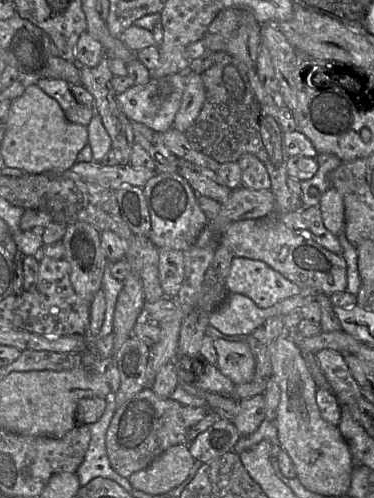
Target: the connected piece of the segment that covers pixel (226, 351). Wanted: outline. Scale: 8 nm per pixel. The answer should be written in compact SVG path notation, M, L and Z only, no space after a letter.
M214 339L220 372L235 384L252 381L255 374L255 358L246 341Z

